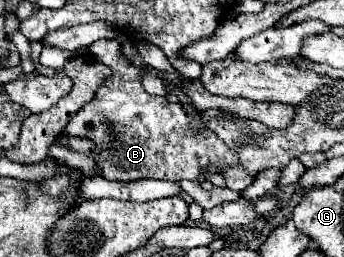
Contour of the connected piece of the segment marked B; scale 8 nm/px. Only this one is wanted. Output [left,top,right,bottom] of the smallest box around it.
[50,39,250,191]

